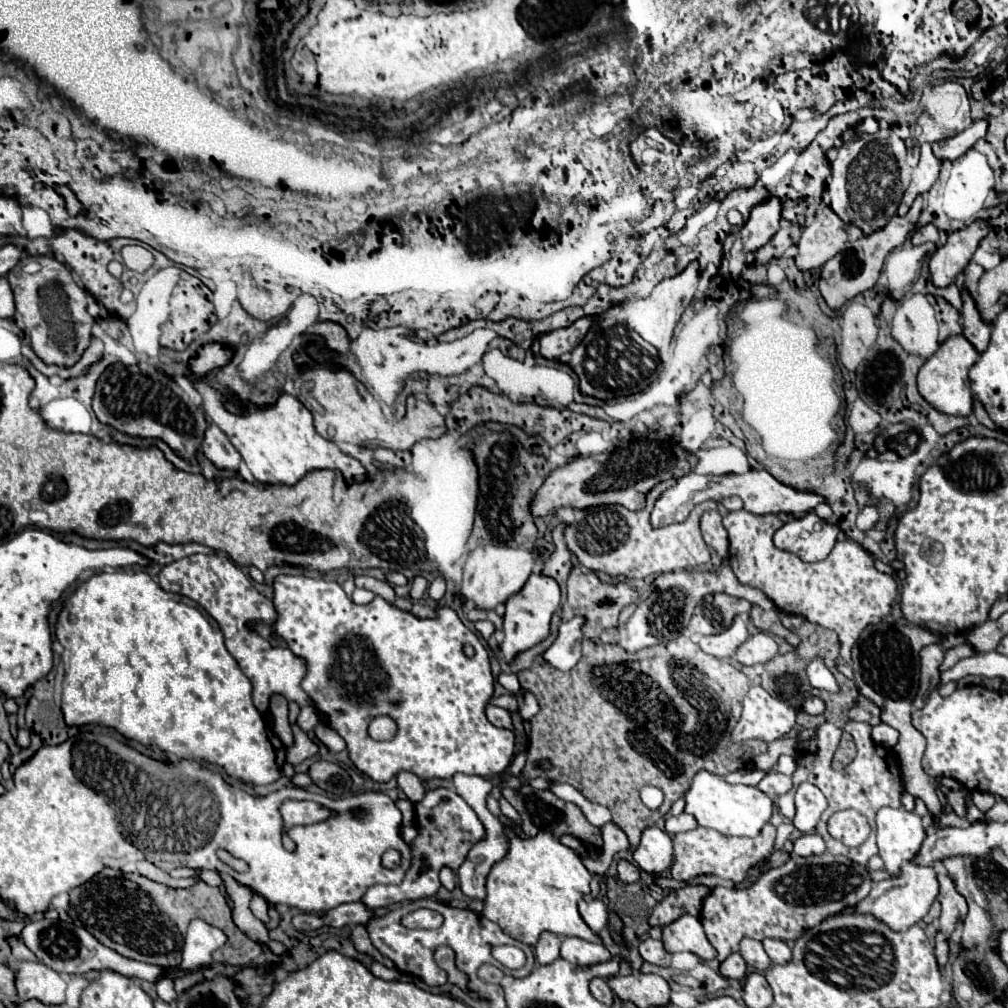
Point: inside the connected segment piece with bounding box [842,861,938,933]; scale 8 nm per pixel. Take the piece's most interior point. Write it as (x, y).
(900, 902)

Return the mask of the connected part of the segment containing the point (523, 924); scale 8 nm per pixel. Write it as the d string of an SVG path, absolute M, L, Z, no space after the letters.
M504 827L504 835L508 841L508 853L488 873L488 897L484 901L482 915L494 921L506 935L532 947L542 931L600 941L598 935L582 921L576 907L582 895L590 893L588 885L592 879L578 853L562 845L550 831L540 831L536 837L522 839L510 827Z

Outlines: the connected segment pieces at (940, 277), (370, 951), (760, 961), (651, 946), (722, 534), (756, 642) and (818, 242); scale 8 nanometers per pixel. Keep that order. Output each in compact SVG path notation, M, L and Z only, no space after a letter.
M978 219L960 231L948 233L946 243L938 247L930 259L932 283L936 287L950 285L956 279L956 275L968 265L978 243L986 237L986 233L988 233L988 221L984 219Z
M356 925L356 927L352 929L352 941L354 941L354 947L356 947L360 953L366 953L366 955L374 957L378 963L384 963L384 965L388 965L388 967L394 967L394 963L392 963L388 957L384 957L384 955L372 945L370 935L368 935L368 929L366 929L364 925Z
M742 939L738 953L756 971L766 971L770 967L770 959L768 959L762 943L756 939Z
M646 939L640 943L640 955L644 961L660 965L660 967L670 967L670 953L664 951L662 941L654 941L654 939Z
M707 511L704 513L700 520L700 529L706 545L712 551L716 551L716 555L720 559L726 559L730 541L728 541L728 533L726 533L726 529L722 525L720 513L718 511Z
M756 633L750 635L736 651L736 659L742 665L756 665L756 663L766 663L778 653L778 645L768 633Z
M824 207L816 213L798 241L796 265L800 271L818 269L834 257L844 243L858 237L862 237L862 231L856 225L844 223L830 207Z

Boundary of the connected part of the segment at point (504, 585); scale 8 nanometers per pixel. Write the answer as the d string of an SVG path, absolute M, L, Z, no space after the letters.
M484 545L472 551L464 565L464 575L462 575L462 587L460 587L460 597L470 599L476 603L476 609L494 609L498 603L504 603L510 595L518 593L526 579L532 573L536 553L534 551L524 551L524 549L510 549L510 547L494 547L494 545Z

